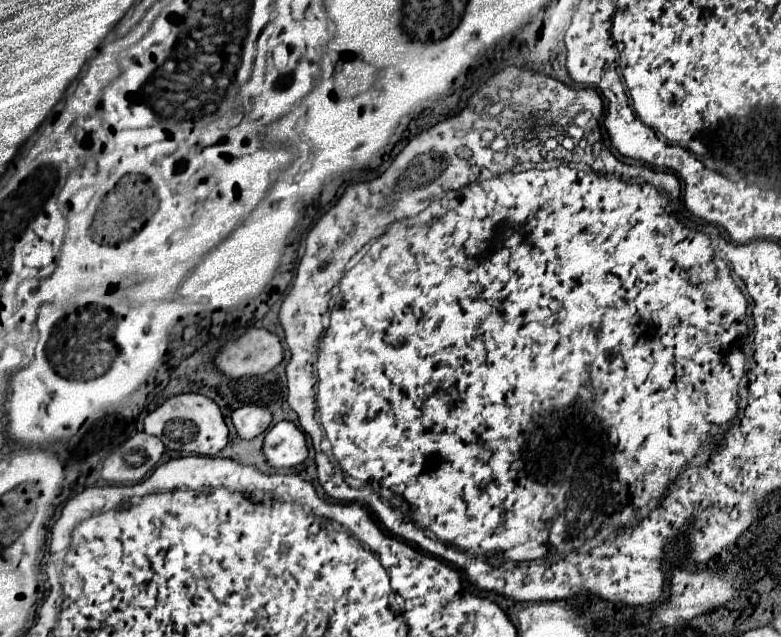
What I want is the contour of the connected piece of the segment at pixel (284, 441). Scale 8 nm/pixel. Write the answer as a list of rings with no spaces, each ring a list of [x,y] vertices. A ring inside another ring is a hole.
[[[278,422],[264,434],[262,454],[270,468],[288,468],[302,464],[308,456],[306,438],[292,422]]]

